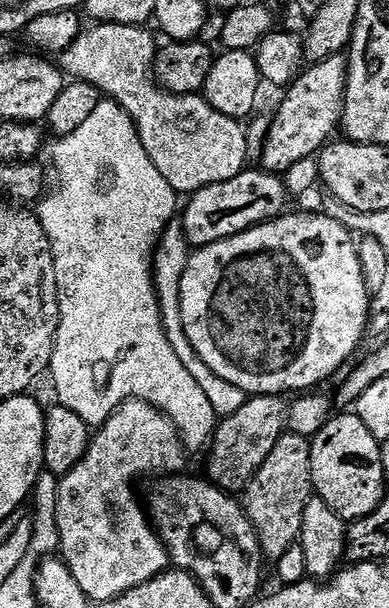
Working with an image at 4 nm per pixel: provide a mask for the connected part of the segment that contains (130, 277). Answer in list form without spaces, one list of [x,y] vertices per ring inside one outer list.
[[[109,98],[101,99],[98,110],[94,110],[94,114],[90,114],[90,118],[86,118],[86,122],[82,122],[82,126],[78,126],[78,130],[74,130],[74,134],[66,134],[59,137],[55,141],[56,145],[52,148],[52,164],[56,167],[56,189],[49,191],[47,195],[39,201],[38,215],[40,217],[40,225],[42,230],[46,230],[48,235],[48,241],[52,247],[52,257],[54,258],[54,274],[56,275],[56,289],[58,290],[58,302],[60,303],[60,321],[58,322],[58,330],[56,331],[56,341],[54,342],[54,354],[52,355],[52,363],[50,365],[50,377],[52,376],[52,384],[56,387],[56,396],[58,399],[59,407],[69,408],[74,410],[74,414],[78,414],[82,419],[89,422],[103,422],[110,418],[112,411],[117,408],[119,404],[124,403],[125,400],[144,400],[148,404],[152,404],[160,412],[164,412],[174,422],[174,426],[180,431],[180,438],[185,449],[192,450],[192,448],[203,449],[205,445],[212,439],[212,433],[216,430],[218,423],[218,417],[214,406],[210,406],[210,398],[206,398],[206,394],[202,391],[202,386],[198,386],[198,382],[194,382],[193,376],[190,374],[190,370],[186,370],[186,366],[182,366],[182,361],[179,360],[178,354],[174,354],[174,346],[170,346],[170,338],[166,334],[164,329],[164,319],[160,313],[160,300],[156,297],[156,282],[154,279],[154,257],[156,255],[156,247],[160,245],[160,237],[164,235],[168,225],[173,223],[175,212],[178,212],[178,204],[176,208],[176,200],[178,200],[178,194],[170,186],[170,182],[166,182],[166,178],[162,178],[162,174],[158,174],[158,166],[154,166],[154,162],[150,158],[150,154],[142,146],[139,134],[136,132],[135,122],[128,115],[126,110],[122,106],[116,104],[114,100]]]

